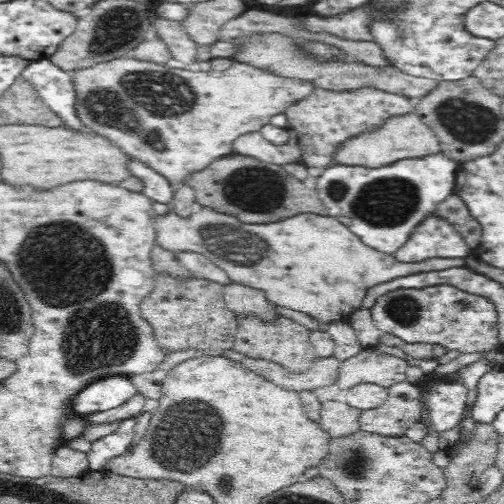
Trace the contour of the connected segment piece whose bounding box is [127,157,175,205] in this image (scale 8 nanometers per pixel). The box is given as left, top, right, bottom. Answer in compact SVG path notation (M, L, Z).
M132 157L127 162L127 169L134 178L139 178L142 183L141 194L150 198L152 202L172 204L175 187L165 179L165 173L156 172L148 168L143 162Z

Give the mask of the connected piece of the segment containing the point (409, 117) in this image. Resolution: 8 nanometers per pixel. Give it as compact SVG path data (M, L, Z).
M415 113L389 116L379 127L365 130L342 141L333 155L333 162L342 165L366 165L379 167L390 164L402 157L419 157L426 153L435 153L442 149L435 134L426 126Z

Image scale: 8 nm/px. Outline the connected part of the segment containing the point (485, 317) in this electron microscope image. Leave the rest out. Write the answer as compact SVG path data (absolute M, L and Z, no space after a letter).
M437 284L421 289L397 288L379 296L370 307L370 314L374 326L378 331L394 335L404 343L423 343L432 345L438 351L456 350L462 354L488 354L500 348L498 340L497 313L490 302L481 296L476 296L460 290L449 284Z

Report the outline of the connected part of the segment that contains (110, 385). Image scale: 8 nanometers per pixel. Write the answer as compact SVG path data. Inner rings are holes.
M110 376L96 380L90 387L78 394L74 400L73 412L80 416L121 407L137 390L126 376Z

